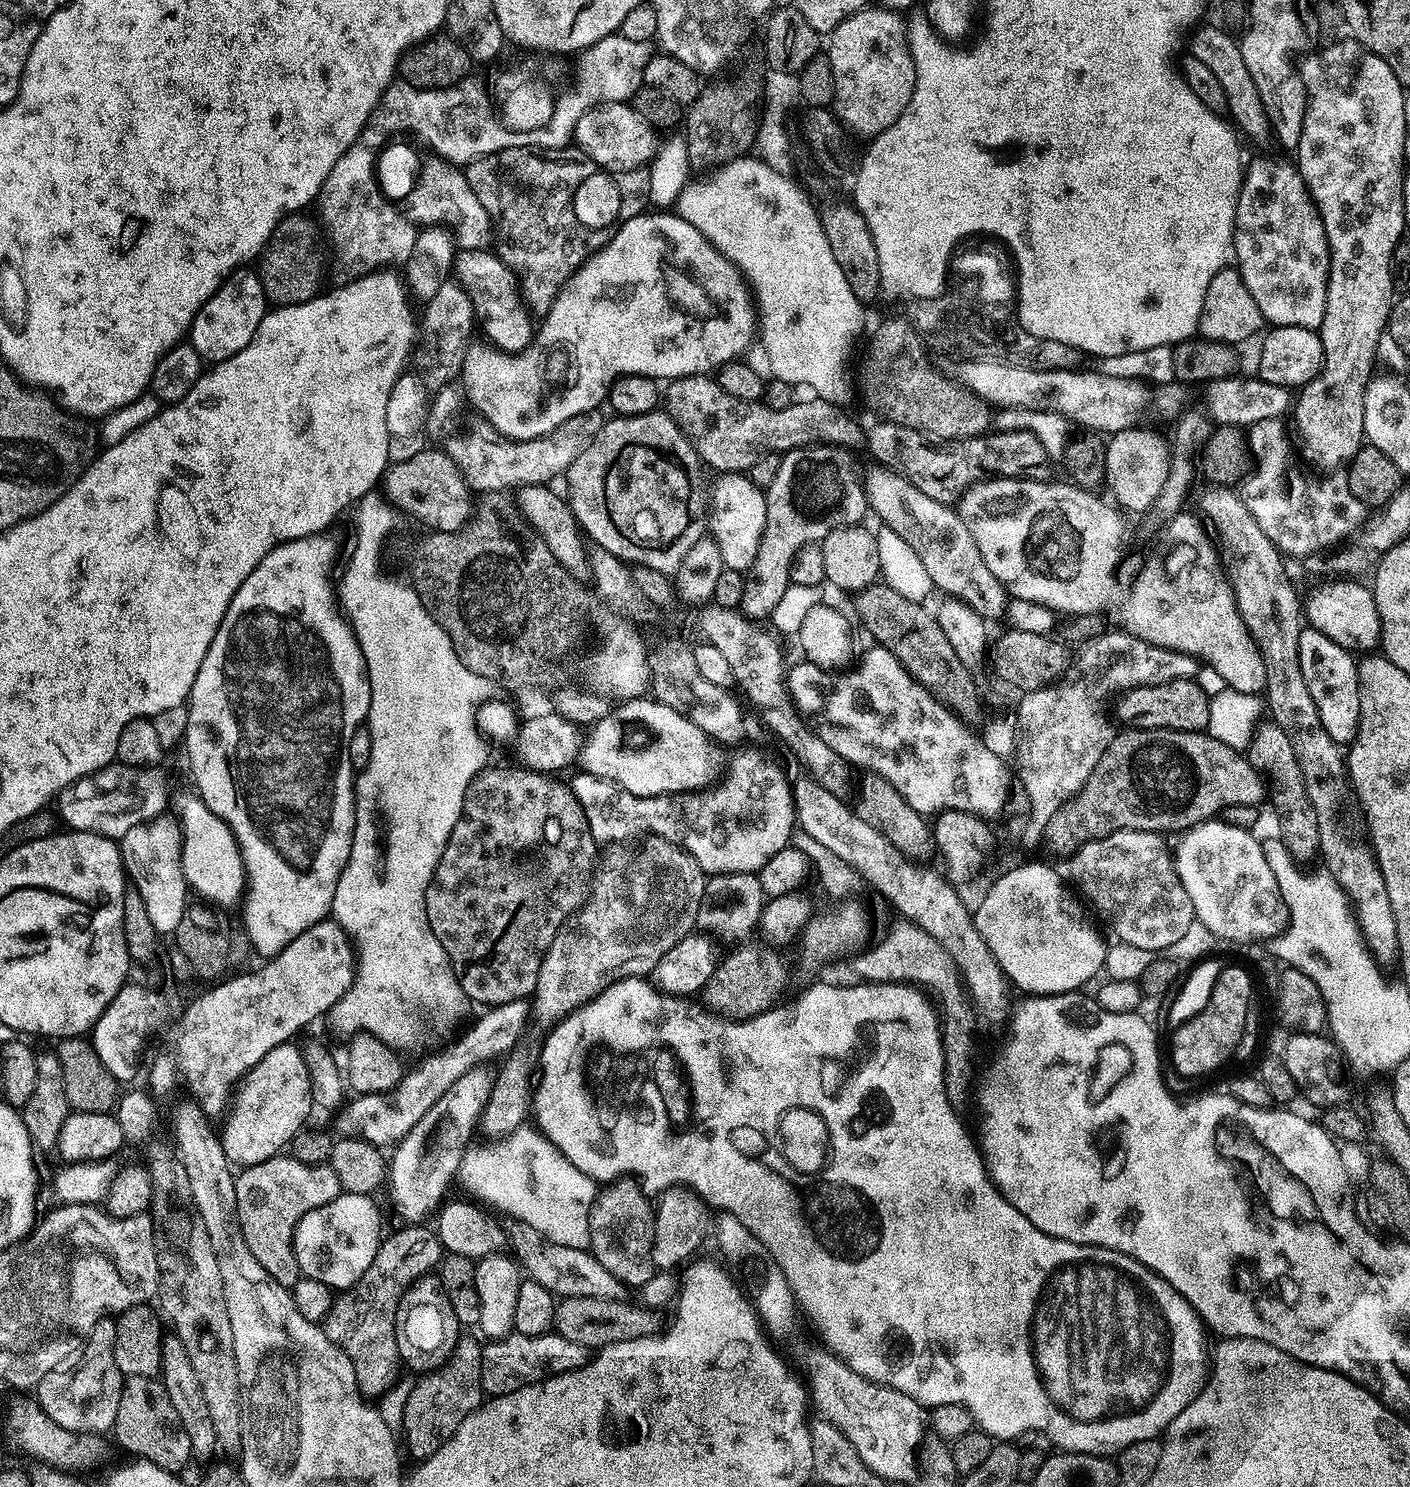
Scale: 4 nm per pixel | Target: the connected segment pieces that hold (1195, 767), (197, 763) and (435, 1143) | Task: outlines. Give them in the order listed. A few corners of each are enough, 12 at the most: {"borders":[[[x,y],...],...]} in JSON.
{"borders":[[[1125,727],[1047,822],[1054,855],[1259,805],[1207,731]],[[328,534],[279,544],[182,748],[277,956],[352,853],[370,682]],[[466,1070],[391,1149],[403,1221],[457,1179],[496,1081]]]}

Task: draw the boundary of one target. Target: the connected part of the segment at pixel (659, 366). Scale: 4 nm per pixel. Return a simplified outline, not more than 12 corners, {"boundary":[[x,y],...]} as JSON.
{"boundary":[[668,210],[619,225],[481,390],[501,436],[622,376],[735,361],[758,316]]}

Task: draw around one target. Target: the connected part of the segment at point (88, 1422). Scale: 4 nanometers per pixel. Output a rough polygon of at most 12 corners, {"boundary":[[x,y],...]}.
{"boundary":[[115,1319],[98,1321],[73,1372],[36,1384],[63,1428],[111,1433],[126,1379]]}

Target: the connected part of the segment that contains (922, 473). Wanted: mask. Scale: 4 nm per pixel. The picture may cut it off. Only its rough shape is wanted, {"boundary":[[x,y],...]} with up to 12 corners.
{"boundary":[[881,419],[866,432],[877,465],[955,505],[1000,477],[1008,452],[1038,442],[997,431],[932,443]]}

